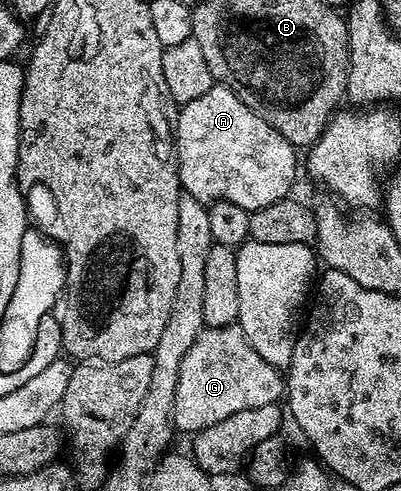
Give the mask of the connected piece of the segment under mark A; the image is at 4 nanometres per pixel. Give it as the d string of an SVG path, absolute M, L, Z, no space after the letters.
M212 84L205 96L182 103L179 119L173 122L175 153L179 163L179 180L182 189L204 204L216 200L232 202L247 211L260 210L265 204L288 197L295 182L296 147L287 142L263 119L255 114L228 86Z

